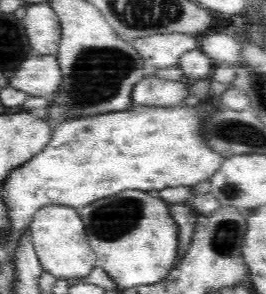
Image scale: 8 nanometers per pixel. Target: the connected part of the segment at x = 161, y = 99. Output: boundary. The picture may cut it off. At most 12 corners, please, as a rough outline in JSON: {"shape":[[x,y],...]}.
{"shape":[[149,73],[135,84],[136,106],[175,107],[189,95]]}

